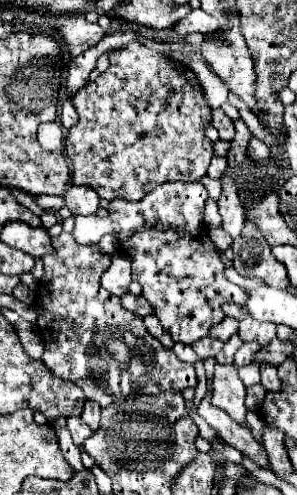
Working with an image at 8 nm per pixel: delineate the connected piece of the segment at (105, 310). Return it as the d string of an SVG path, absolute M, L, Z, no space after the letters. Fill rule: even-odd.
M67 232L53 238L51 244L53 252L43 256L45 278L33 302L33 308L41 314L37 324L45 344L43 364L55 376L81 386L85 396L101 408L107 408L111 400L123 400L123 396L195 388L198 378L193 364L181 362L171 350L157 350L161 344L147 332L143 320L129 314L119 304L119 298L99 284L101 274L111 264L111 256L103 254L99 246L79 244Z

